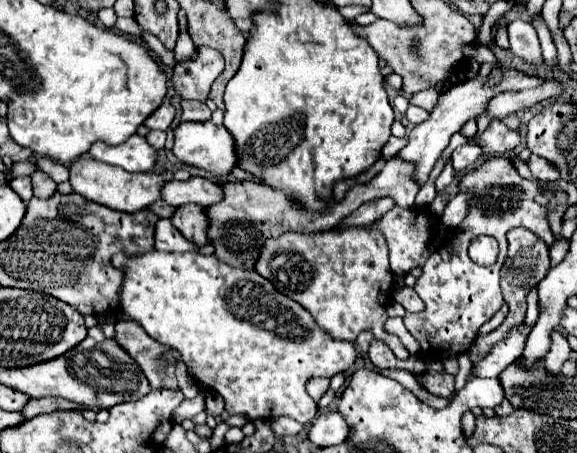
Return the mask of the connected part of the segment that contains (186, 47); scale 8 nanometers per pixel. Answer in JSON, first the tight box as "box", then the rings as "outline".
{"box":[174,32,196,62],"outline":[[[182,32],[182,34],[178,36],[176,48],[174,48],[176,58],[178,58],[180,62],[184,62],[184,60],[188,60],[188,58],[192,56],[192,52],[194,52],[194,50],[196,50],[196,46],[192,46],[192,42],[188,40],[188,34],[186,34],[186,32]]]}

